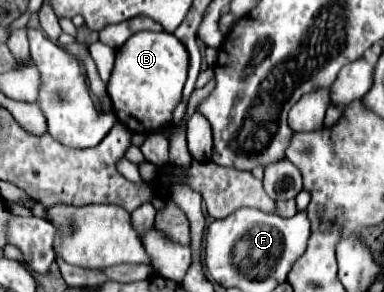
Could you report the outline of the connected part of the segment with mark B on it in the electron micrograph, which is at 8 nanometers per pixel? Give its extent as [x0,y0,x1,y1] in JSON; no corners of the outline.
[109,33,187,133]

